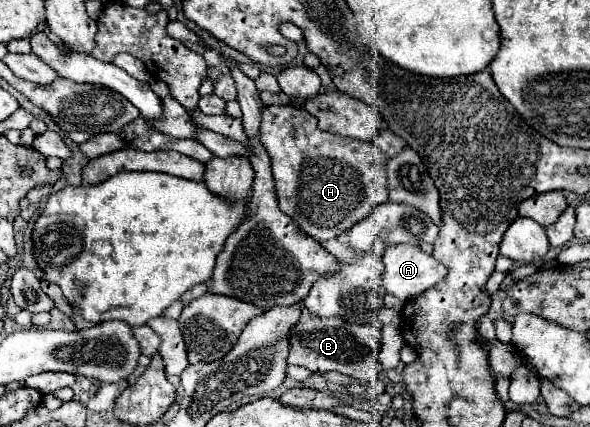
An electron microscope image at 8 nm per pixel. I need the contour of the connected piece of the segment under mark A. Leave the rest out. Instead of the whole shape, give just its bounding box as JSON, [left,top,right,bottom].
[383,246,447,300]

